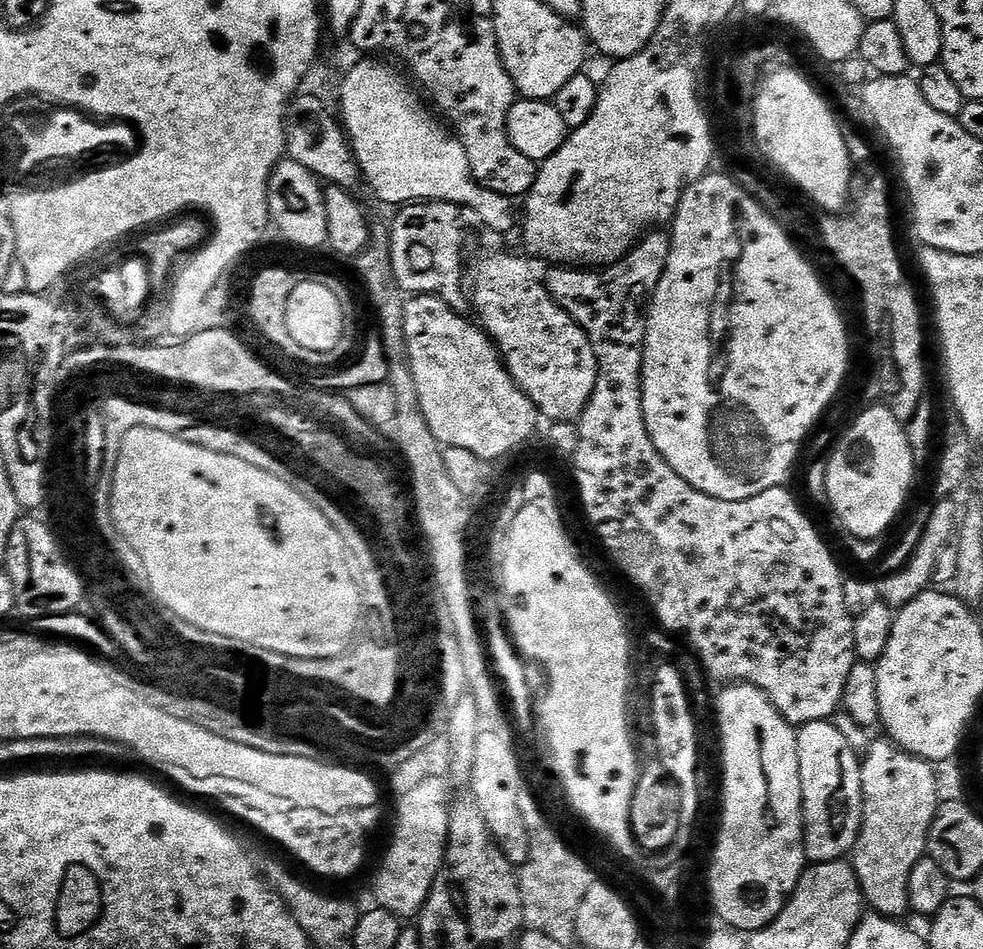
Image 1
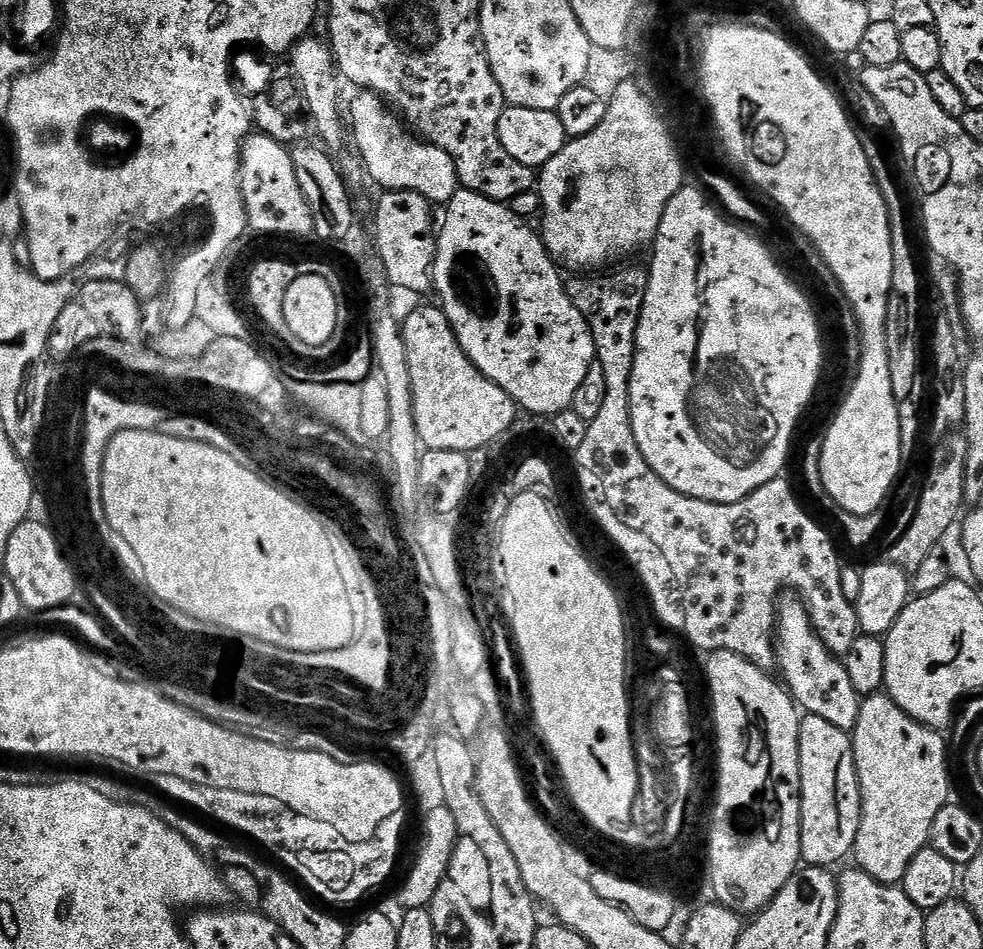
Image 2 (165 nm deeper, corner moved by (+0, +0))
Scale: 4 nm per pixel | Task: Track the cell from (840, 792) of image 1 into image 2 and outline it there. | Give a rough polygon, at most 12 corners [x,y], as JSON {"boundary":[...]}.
{"boundary":[[800,722],[800,854],[853,855],[862,818],[849,733]]}

